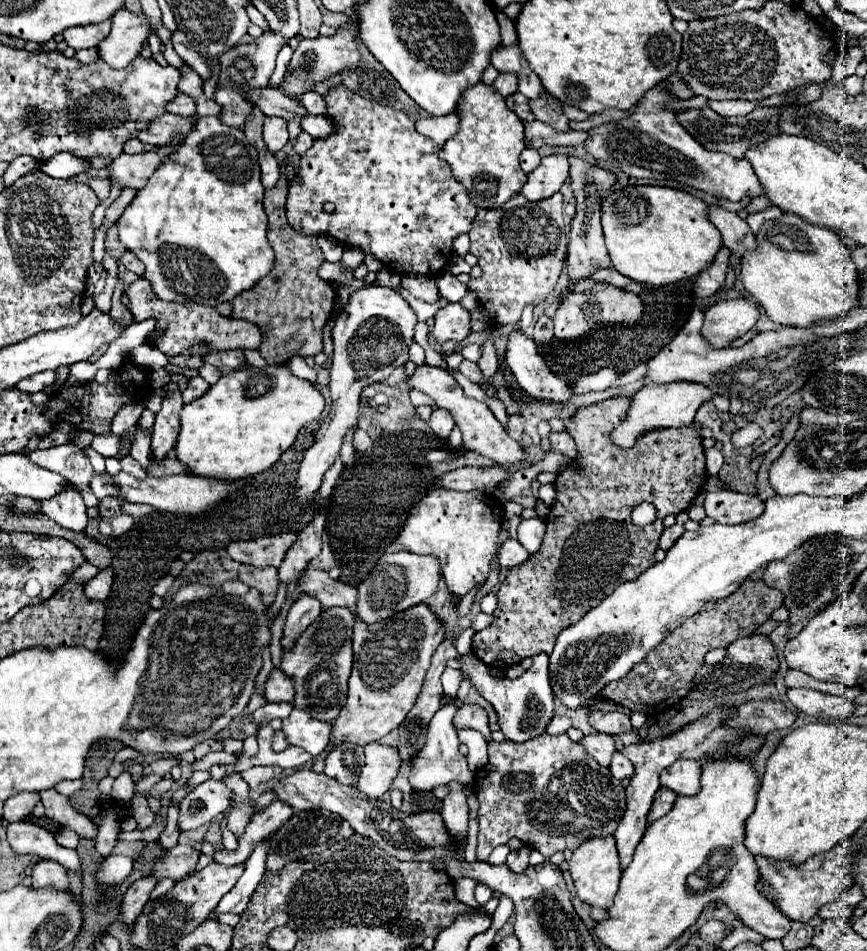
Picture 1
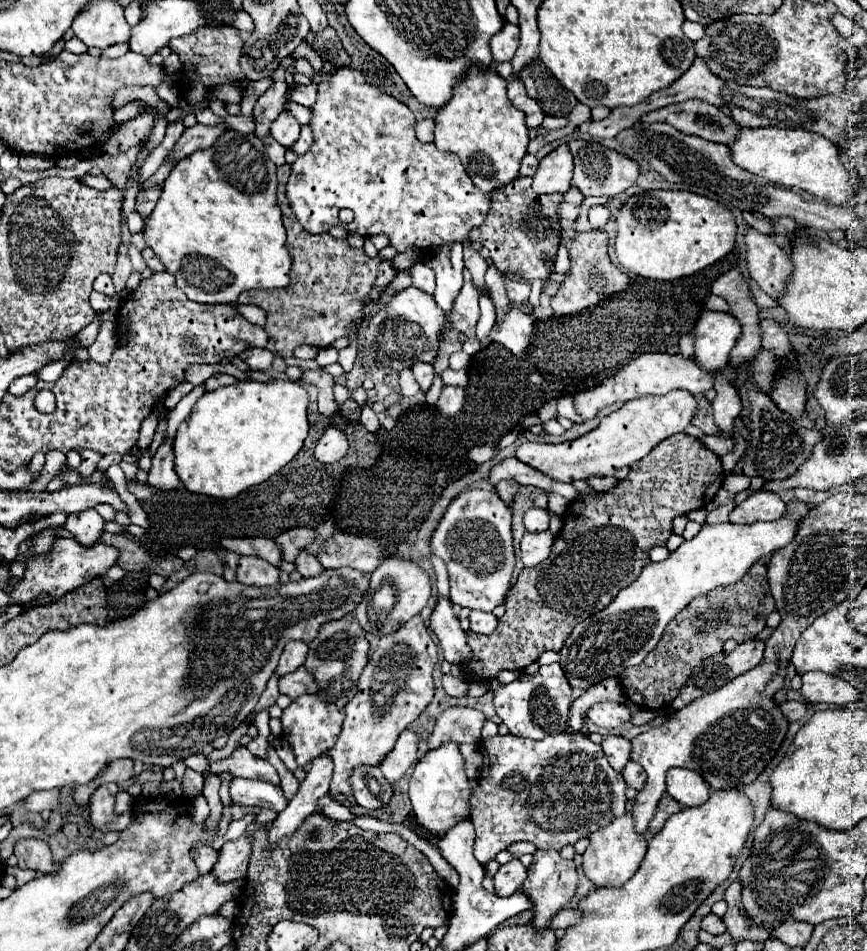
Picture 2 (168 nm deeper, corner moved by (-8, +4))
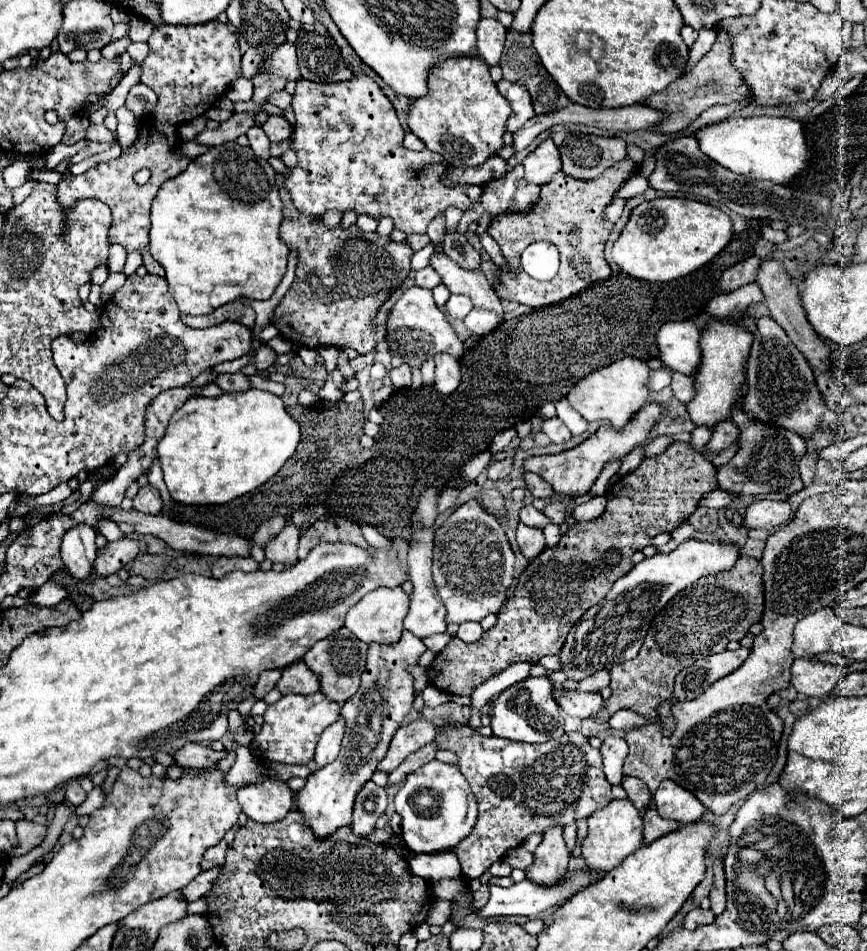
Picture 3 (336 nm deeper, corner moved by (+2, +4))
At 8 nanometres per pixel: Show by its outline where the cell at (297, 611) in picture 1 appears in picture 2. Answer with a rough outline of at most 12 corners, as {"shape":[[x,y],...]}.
{"shape":[[286,643],[276,667],[284,677],[302,667],[306,643]]}

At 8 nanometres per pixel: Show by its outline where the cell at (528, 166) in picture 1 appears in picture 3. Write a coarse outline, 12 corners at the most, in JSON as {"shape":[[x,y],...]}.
{"shape":[[492,157],[478,169],[448,169],[446,185],[488,183],[508,173],[506,159]]}

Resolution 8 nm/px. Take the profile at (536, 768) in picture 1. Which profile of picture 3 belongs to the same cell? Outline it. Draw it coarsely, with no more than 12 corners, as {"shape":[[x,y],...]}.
{"shape":[[578,731],[436,735],[478,801],[464,877],[612,801]]}

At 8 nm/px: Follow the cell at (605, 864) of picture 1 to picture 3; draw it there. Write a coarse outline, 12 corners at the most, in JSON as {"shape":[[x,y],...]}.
{"shape":[[628,799],[588,817],[582,859],[608,873],[642,847]]}

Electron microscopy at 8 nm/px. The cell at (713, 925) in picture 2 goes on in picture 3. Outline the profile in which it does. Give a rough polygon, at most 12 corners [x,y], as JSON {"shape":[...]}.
{"shape":[[696,907],[686,915],[684,927],[692,931],[710,925],[714,913]]}

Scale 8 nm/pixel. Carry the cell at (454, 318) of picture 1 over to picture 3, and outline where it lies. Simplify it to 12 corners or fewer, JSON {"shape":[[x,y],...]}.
{"shape":[[450,295],[446,313],[464,319],[472,309],[466,295]]}

